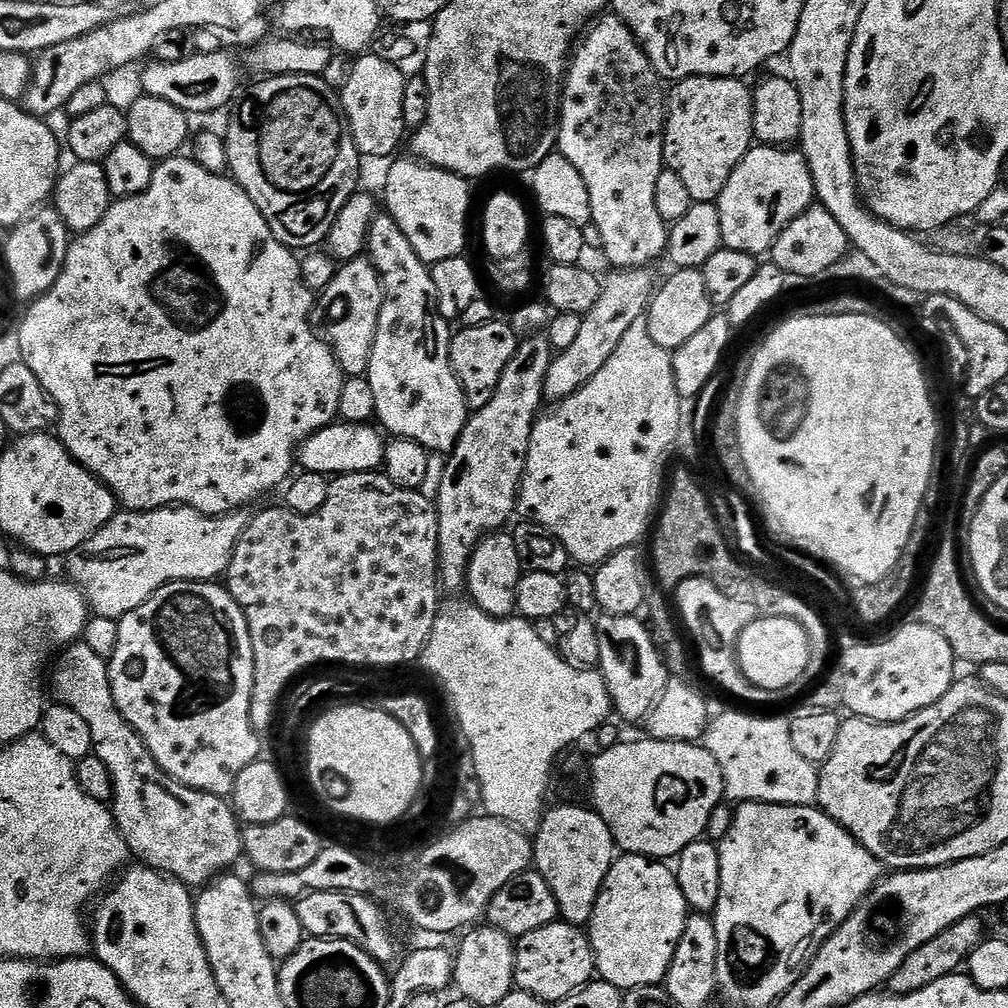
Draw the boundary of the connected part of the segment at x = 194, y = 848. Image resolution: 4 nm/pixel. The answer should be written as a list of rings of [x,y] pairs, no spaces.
[[[82,642],[68,645],[59,653],[55,661],[56,669],[50,672],[50,692],[55,703],[65,704],[74,714],[78,714],[90,726],[90,738],[94,755],[102,758],[110,770],[110,778],[114,782],[114,794],[110,801],[112,817],[116,820],[118,830],[128,843],[128,851],[136,856],[141,865],[154,868],[175,880],[181,880],[189,889],[200,890],[211,885],[217,876],[227,873],[236,859],[241,859],[244,851],[242,824],[233,805],[225,797],[206,794],[194,790],[185,784],[179,784],[160,769],[158,762],[144,745],[144,740],[122,718],[118,706],[114,702],[114,694],[110,686],[108,661],[103,660],[90,646]]]

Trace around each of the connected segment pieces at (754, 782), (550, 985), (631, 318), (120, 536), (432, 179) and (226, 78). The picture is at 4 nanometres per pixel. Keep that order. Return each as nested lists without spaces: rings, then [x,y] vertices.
[[[724,712],[717,720],[715,717],[715,719],[709,723],[708,731],[704,733],[702,744],[714,758],[714,762],[718,762],[718,766],[722,770],[724,794],[729,801],[743,802],[749,800],[750,802],[762,802],[763,804],[793,804],[794,806],[812,806],[816,804],[820,773],[817,765],[806,762],[806,758],[802,758],[802,754],[798,754],[798,750],[794,750],[794,742],[790,739],[790,723],[787,719],[779,720],[776,716],[747,716],[744,712]]]
[[[557,922],[550,926],[542,926],[542,930],[533,930],[531,934],[519,937],[514,947],[515,987],[544,1001],[548,1006],[559,1005],[567,996],[573,996],[581,988],[585,988],[596,972],[592,943],[588,940],[585,929],[575,924]]]
[[[651,267],[618,268],[609,271],[609,276],[603,277],[598,302],[594,302],[594,310],[590,310],[582,322],[582,331],[565,352],[557,352],[552,357],[552,365],[546,374],[544,383],[545,401],[559,402],[579,390],[583,384],[590,382],[602,366],[618,350],[618,342],[622,342],[622,334],[630,330],[636,320],[645,315],[646,309],[654,295]]]
[[[183,506],[159,508],[153,512],[117,511],[112,520],[98,530],[98,534],[91,536],[81,548],[68,553],[67,579],[83,592],[95,615],[118,622],[130,614],[130,610],[138,610],[142,602],[149,600],[157,590],[173,580],[212,582],[223,577],[234,554],[234,546],[248,524],[249,517],[244,514],[237,510],[224,516],[203,516],[193,508]]]
[[[396,158],[391,161],[392,164],[388,168],[388,177],[384,180],[384,200],[382,196],[382,204],[386,207],[387,215],[394,218],[394,222],[398,222],[398,226],[402,230],[402,234],[406,234],[406,238],[410,238],[410,246],[418,254],[418,258],[424,261],[425,264],[431,266],[442,262],[446,258],[454,258],[461,255],[465,251],[464,243],[468,240],[468,184],[469,181],[465,177],[457,176],[454,172],[448,172],[444,168],[435,168],[432,164],[425,164],[422,160],[415,158],[407,158],[408,160],[400,160]]]
[[[200,50],[182,62],[152,62],[148,69],[145,67],[141,71],[141,80],[145,96],[166,98],[166,102],[174,102],[174,106],[189,114],[216,112],[219,108],[227,109],[233,103],[232,95],[240,84],[240,68],[228,52]]]

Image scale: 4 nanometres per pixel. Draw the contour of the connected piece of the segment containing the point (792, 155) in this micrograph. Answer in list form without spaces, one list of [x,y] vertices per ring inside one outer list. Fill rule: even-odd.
[[[754,146],[738,162],[718,207],[722,218],[723,247],[763,257],[786,225],[812,207],[816,191],[806,158],[792,146]]]

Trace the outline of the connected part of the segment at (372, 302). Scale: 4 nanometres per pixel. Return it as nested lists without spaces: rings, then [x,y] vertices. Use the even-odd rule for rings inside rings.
[[[361,254],[356,259],[341,263],[336,269],[330,286],[319,293],[318,300],[332,304],[336,313],[328,324],[326,343],[340,363],[340,370],[348,378],[364,378],[368,375],[370,354],[378,330],[378,318],[384,301],[384,287],[378,270],[367,255]]]

